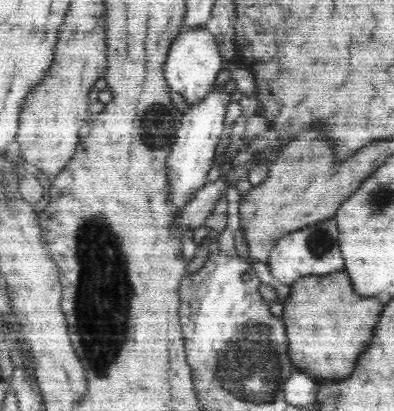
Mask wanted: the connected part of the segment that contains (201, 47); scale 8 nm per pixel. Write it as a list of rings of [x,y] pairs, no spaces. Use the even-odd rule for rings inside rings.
[[[182,26],[177,38],[170,47],[170,53],[164,66],[164,74],[166,74],[166,81],[171,91],[180,93],[188,103],[197,105],[202,98],[205,98],[205,95],[209,94],[212,86],[217,82],[220,71],[230,68],[231,78],[234,79],[239,91],[248,97],[254,97],[254,77],[251,77],[250,70],[231,61],[222,60],[221,52],[208,28],[198,26],[196,29],[188,29],[188,26]]]

